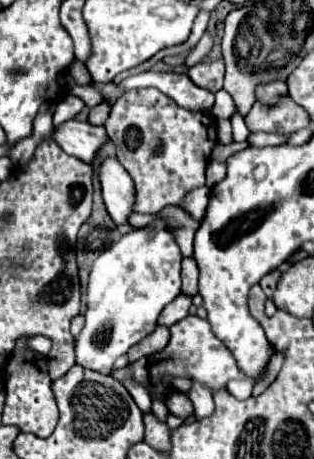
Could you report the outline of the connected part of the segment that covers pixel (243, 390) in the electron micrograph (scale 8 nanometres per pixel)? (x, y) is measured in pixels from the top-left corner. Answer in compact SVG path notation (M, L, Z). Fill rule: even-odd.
M247 380L247 382L231 382L231 384L227 384L227 390L229 390L235 398L245 400L245 398L249 398L249 396L251 396L253 382L251 382L251 380Z

